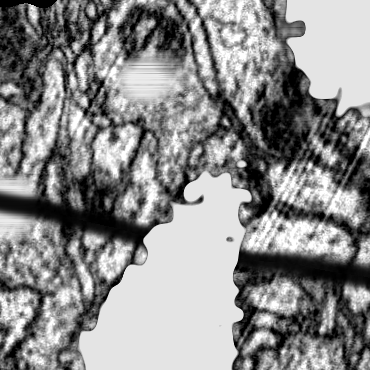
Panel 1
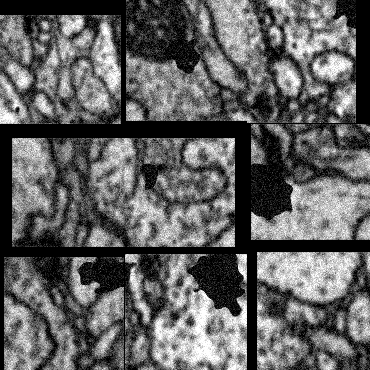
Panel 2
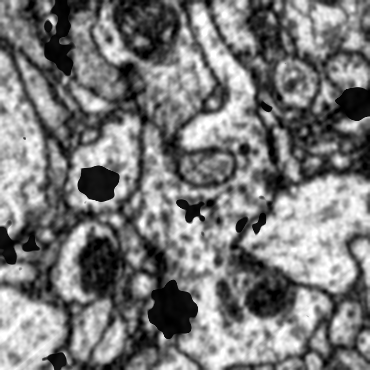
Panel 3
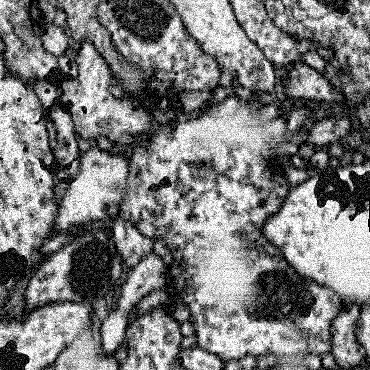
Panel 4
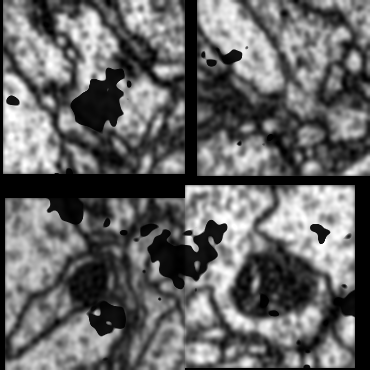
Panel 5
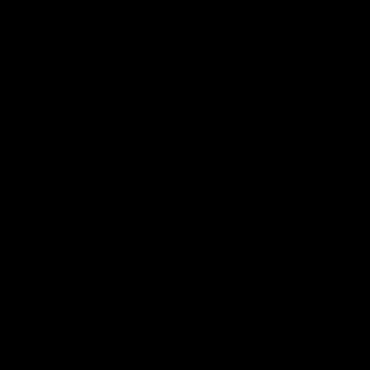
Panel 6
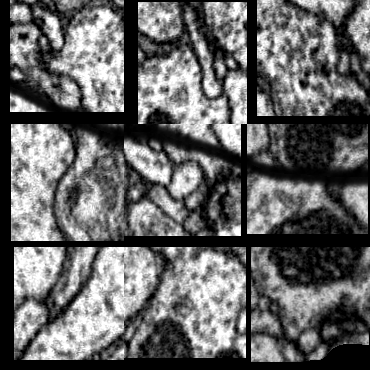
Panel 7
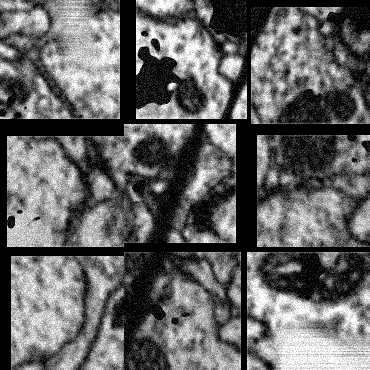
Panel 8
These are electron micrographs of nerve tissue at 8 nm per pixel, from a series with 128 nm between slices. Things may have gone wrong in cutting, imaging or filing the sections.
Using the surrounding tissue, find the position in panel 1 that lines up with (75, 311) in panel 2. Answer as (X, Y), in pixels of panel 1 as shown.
(79, 277)

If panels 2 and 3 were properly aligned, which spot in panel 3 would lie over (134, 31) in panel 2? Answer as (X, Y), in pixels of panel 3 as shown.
(132, 34)

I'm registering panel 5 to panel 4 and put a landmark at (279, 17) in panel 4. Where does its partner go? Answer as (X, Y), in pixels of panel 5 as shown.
(291, 7)

